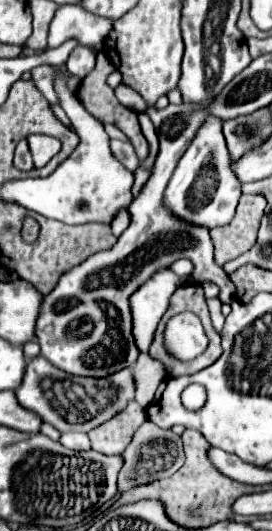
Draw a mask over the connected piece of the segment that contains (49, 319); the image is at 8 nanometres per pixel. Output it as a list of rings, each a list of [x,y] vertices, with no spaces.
[[[186,103],[168,105],[162,111],[148,107],[158,141],[160,151],[154,161],[148,183],[144,183],[142,191],[134,197],[128,207],[130,225],[120,235],[118,243],[112,249],[100,251],[88,257],[80,267],[64,273],[58,285],[50,295],[44,297],[42,313],[36,323],[36,337],[40,343],[42,355],[54,363],[54,367],[84,377],[106,377],[124,367],[130,367],[138,357],[138,347],[134,347],[132,335],[132,315],[130,315],[130,295],[150,279],[150,275],[158,273],[162,267],[170,267],[176,259],[190,259],[194,263],[194,281],[204,283],[212,281],[220,287],[220,301],[234,301],[234,283],[228,275],[214,263],[214,245],[210,239],[208,227],[194,227],[194,223],[182,223],[182,219],[174,219],[162,205],[166,183],[178,165],[178,159],[184,155],[190,145],[194,131],[204,121],[204,115],[196,115],[196,107]]]

